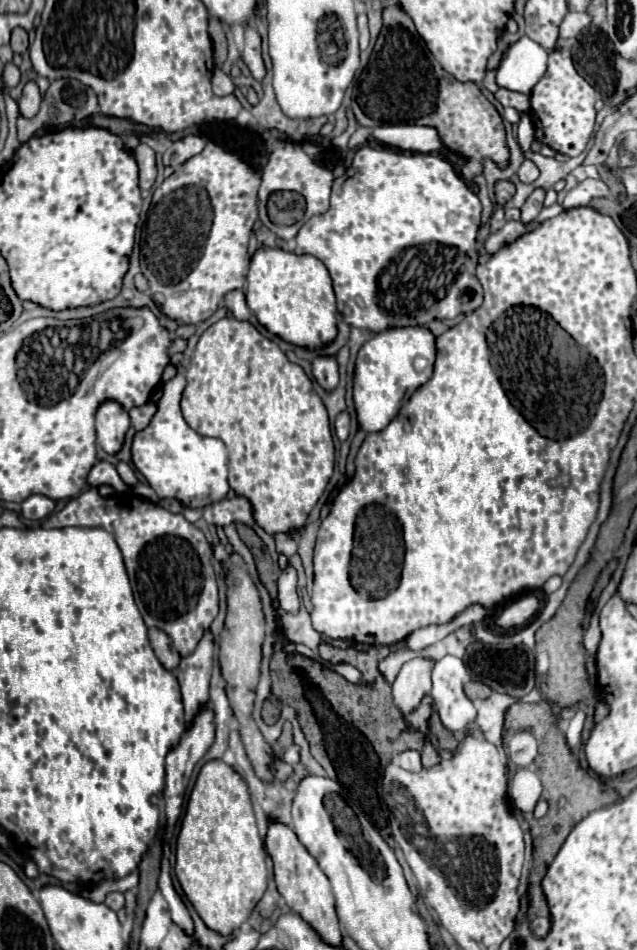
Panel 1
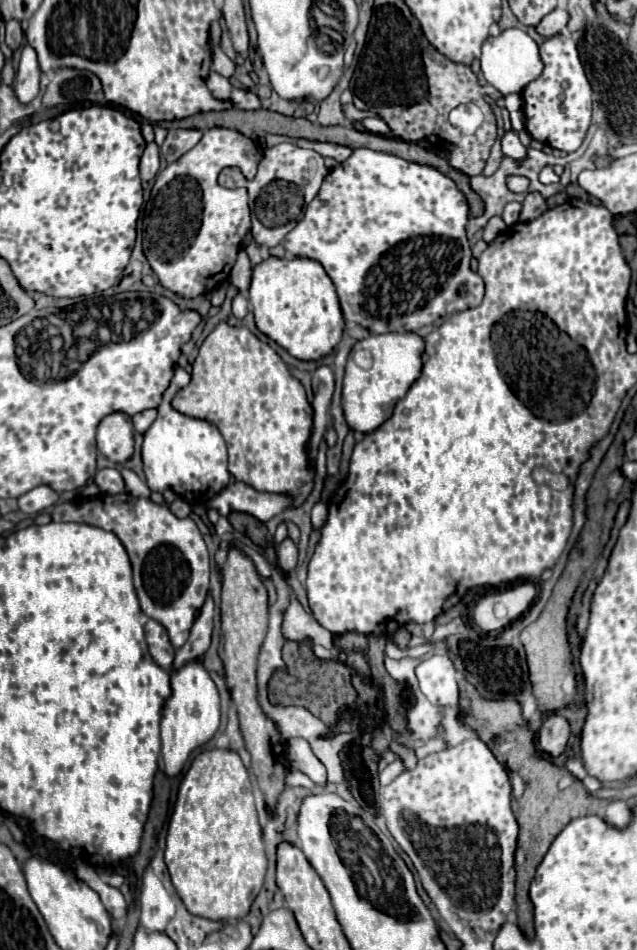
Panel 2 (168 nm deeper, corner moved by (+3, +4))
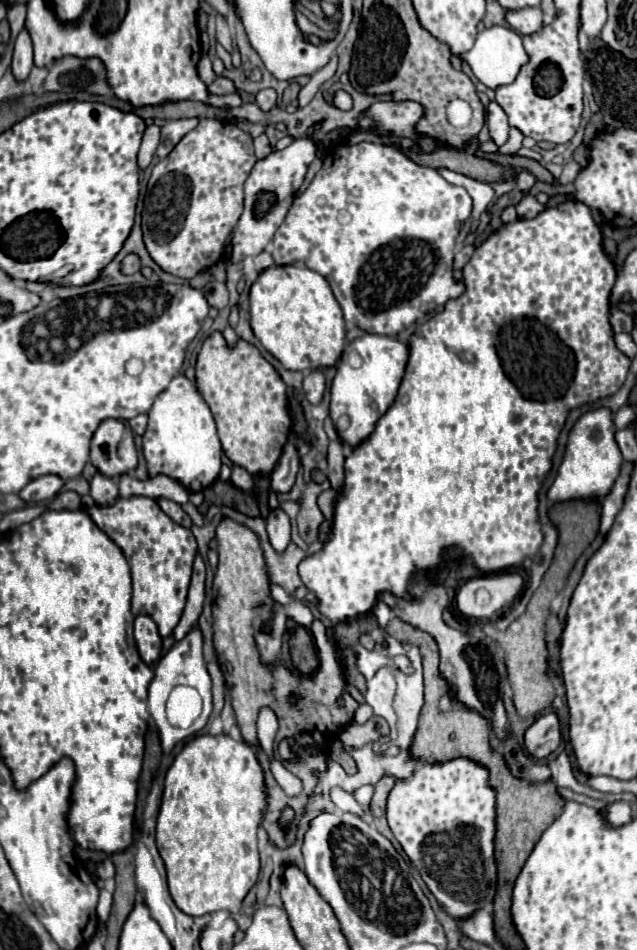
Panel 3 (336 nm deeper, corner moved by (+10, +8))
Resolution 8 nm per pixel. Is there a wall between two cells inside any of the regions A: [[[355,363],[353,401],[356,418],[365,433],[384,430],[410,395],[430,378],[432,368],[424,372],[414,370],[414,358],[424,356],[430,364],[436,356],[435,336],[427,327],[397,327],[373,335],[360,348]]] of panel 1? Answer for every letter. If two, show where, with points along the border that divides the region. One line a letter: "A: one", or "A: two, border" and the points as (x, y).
A: one

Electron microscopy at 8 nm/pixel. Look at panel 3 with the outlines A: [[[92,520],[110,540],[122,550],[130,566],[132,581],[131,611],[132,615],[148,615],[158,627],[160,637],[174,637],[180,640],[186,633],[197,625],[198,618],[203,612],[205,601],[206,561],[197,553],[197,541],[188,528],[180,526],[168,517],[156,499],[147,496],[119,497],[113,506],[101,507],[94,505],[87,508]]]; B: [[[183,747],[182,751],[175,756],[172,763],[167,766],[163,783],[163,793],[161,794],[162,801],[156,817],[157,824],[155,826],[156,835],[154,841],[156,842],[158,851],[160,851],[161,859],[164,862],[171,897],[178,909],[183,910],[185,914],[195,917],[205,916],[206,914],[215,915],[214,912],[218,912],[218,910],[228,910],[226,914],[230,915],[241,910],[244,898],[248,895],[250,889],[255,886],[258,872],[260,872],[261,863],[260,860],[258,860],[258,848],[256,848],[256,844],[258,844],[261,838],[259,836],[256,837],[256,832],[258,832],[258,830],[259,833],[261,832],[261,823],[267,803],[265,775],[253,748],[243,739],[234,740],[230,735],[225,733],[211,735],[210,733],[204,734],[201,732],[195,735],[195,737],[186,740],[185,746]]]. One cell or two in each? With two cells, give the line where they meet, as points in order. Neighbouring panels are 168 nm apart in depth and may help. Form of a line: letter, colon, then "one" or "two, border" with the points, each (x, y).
A: two, border (197, 553), (192, 563), (184, 607), (179, 620), (170, 634), (171, 636)
B: one

